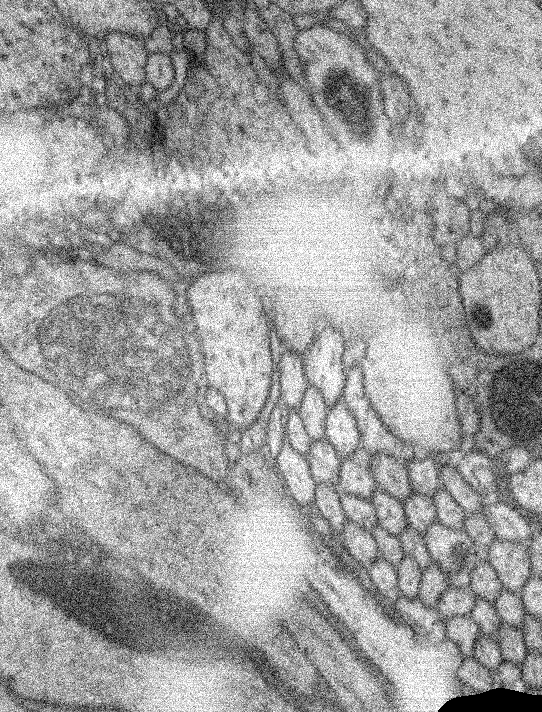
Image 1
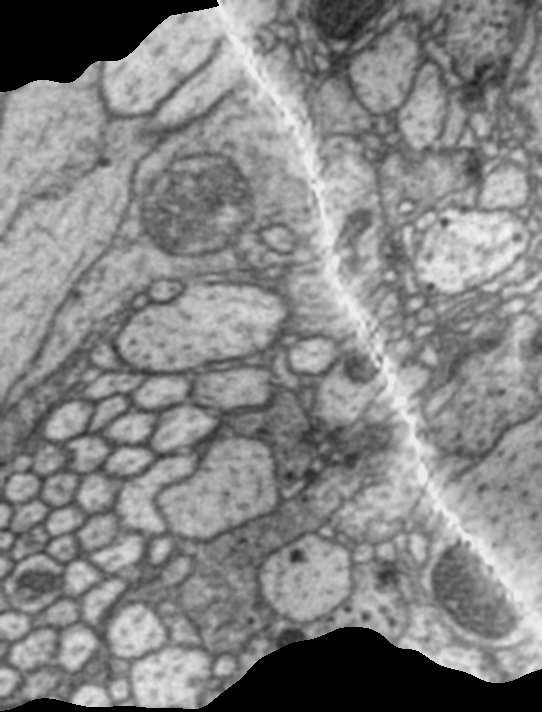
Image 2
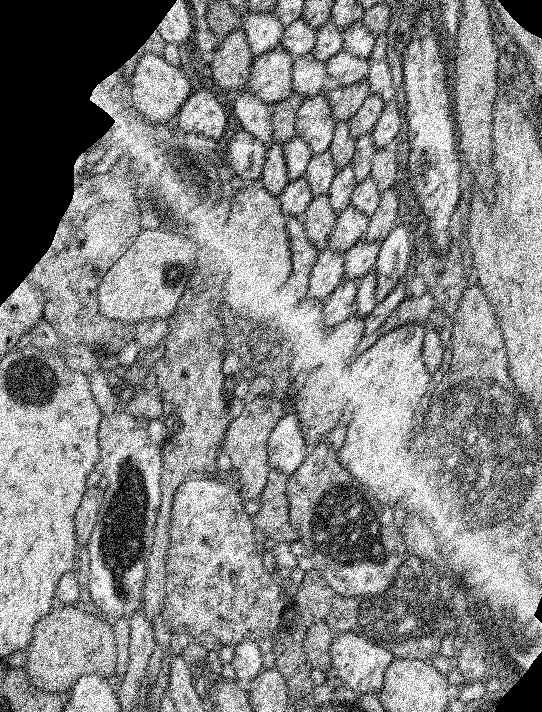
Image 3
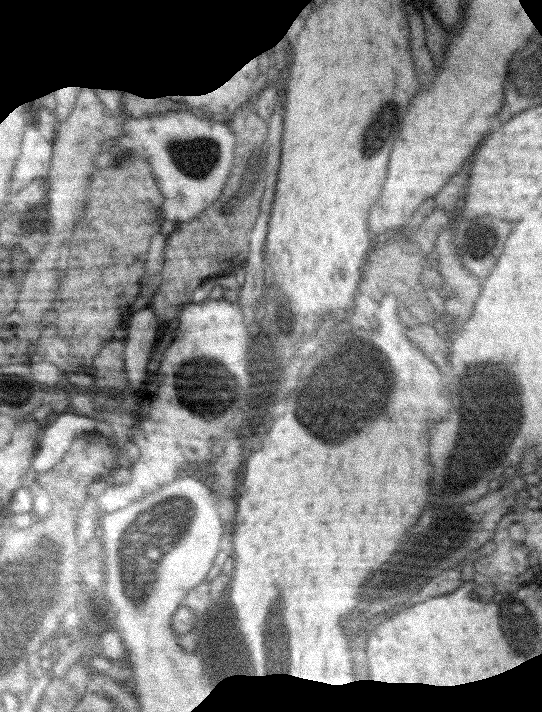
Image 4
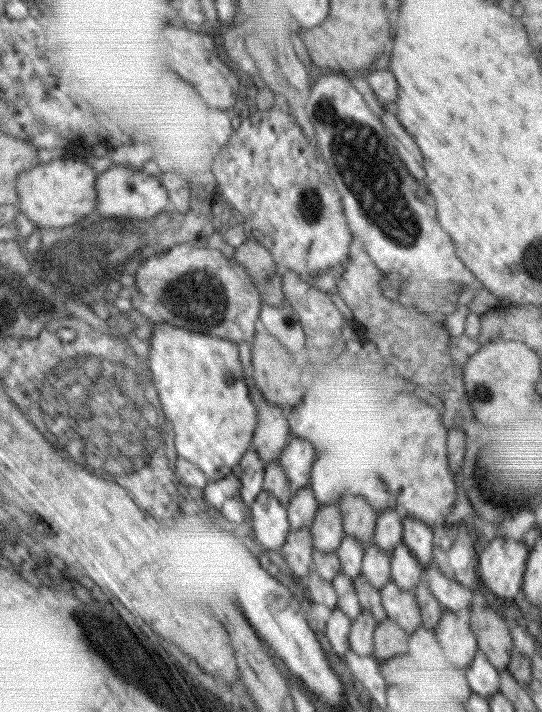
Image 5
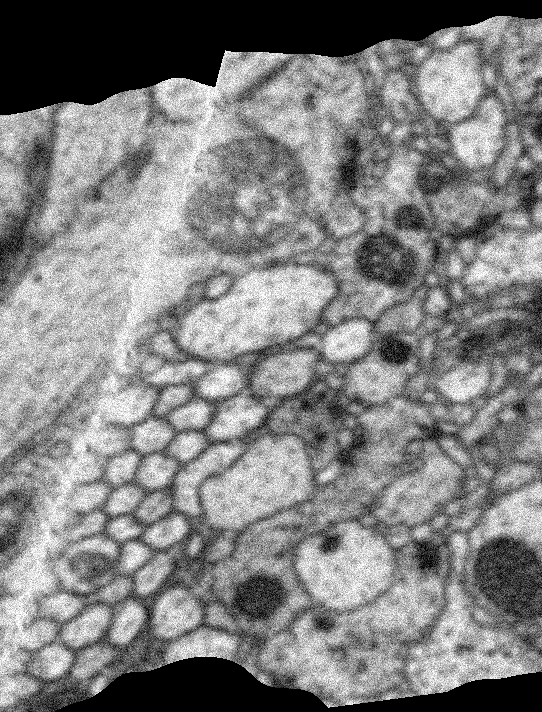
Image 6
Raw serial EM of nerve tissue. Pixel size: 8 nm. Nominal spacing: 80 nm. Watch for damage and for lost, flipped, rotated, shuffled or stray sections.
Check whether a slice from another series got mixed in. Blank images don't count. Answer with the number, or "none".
4

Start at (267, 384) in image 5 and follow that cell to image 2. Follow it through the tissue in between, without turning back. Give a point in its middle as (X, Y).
(246, 387)

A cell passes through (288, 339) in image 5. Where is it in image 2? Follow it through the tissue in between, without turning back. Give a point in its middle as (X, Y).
(309, 357)

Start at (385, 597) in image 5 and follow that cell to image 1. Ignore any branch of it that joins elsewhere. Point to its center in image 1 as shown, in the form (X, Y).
(451, 549)

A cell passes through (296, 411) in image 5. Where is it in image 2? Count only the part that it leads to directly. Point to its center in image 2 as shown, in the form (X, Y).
(180, 426)

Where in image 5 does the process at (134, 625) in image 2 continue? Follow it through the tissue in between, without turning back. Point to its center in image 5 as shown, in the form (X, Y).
(503, 566)

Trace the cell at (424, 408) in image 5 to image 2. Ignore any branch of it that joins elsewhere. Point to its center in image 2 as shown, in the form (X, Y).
(239, 480)

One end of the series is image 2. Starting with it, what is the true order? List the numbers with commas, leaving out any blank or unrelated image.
2, 6, 1, 3, 5

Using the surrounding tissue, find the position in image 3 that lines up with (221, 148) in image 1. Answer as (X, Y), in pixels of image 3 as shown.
(249, 564)

